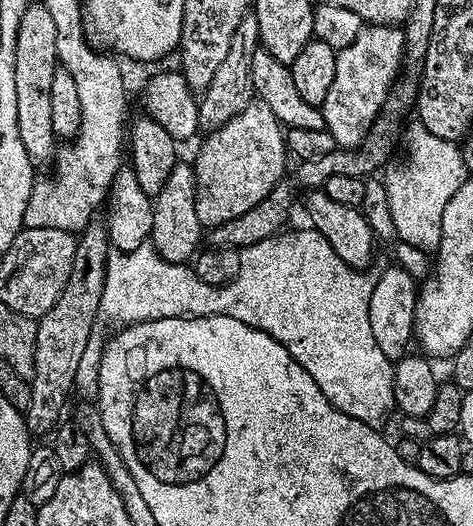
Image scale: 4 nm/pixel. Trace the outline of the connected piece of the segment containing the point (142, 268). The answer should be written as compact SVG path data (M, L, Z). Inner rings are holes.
M303 226L299 232L290 231L241 249L240 274L221 286L201 280L189 263L168 263L149 242L131 252L111 251L106 257L104 294L100 298L101 319L118 324L114 326L125 326L181 316L236 318L236 322L244 322L276 338L276 342L280 342L280 346L284 346L288 354L312 374L312 382L320 386L324 398L328 398L332 406L364 422L369 428L385 429L390 411L393 413L396 408L393 394L395 365L376 346L368 320L374 280L366 277L365 271L349 268L315 228Z

